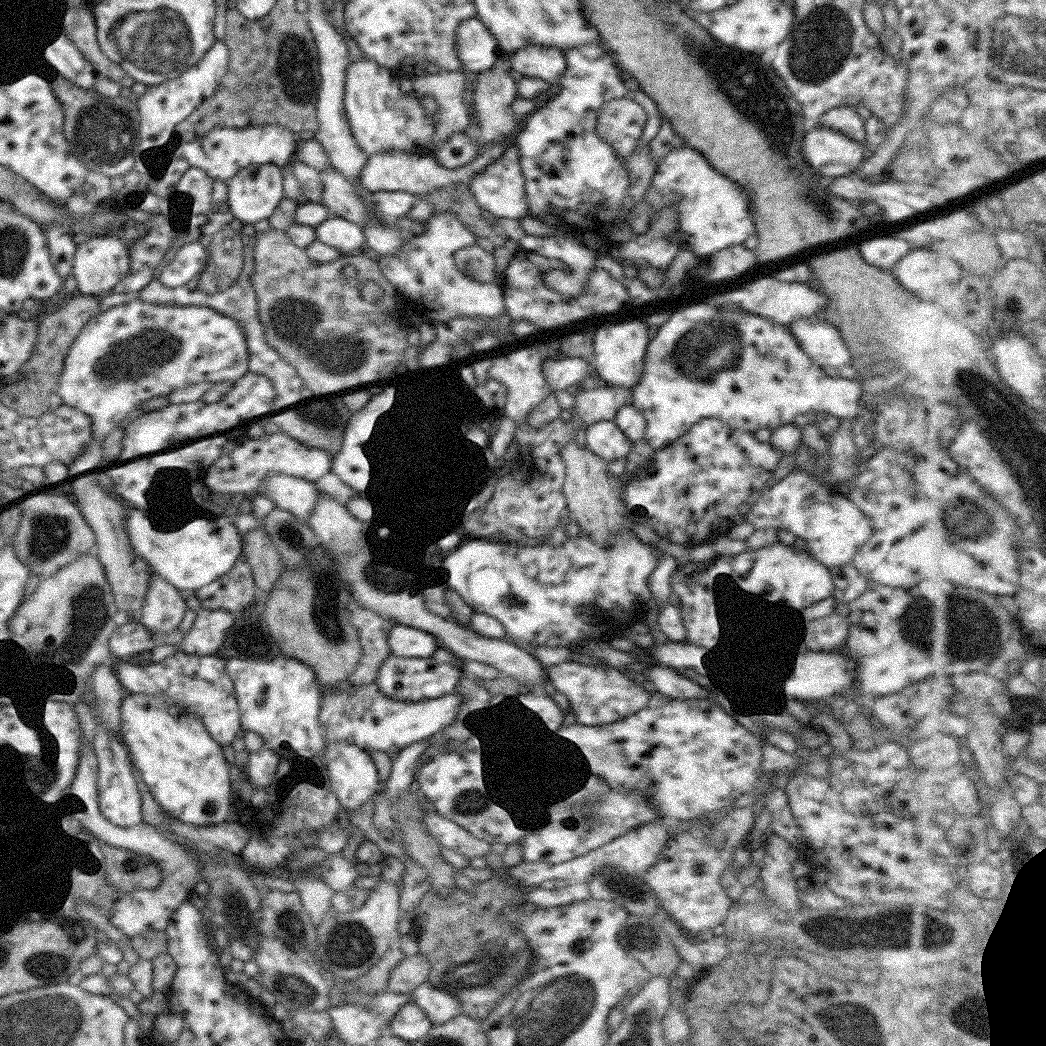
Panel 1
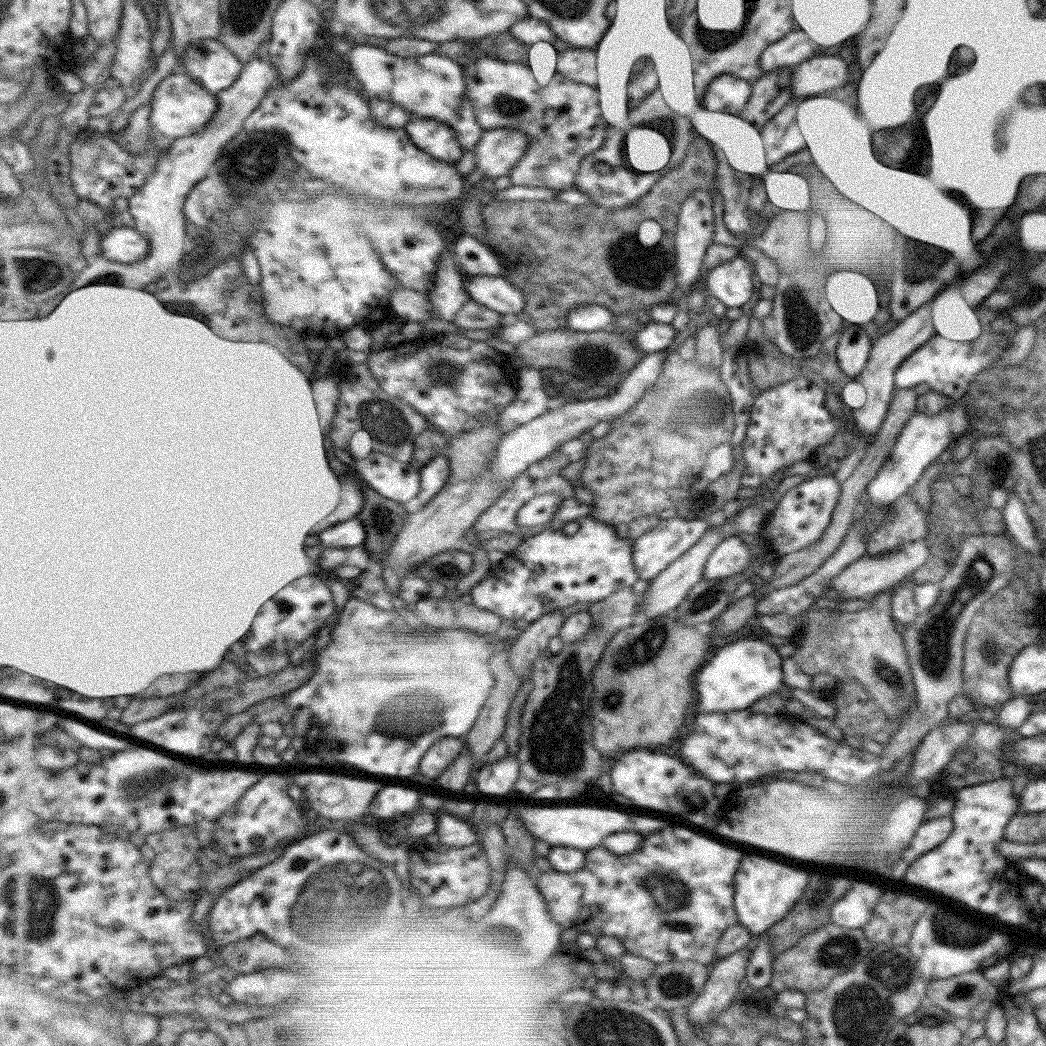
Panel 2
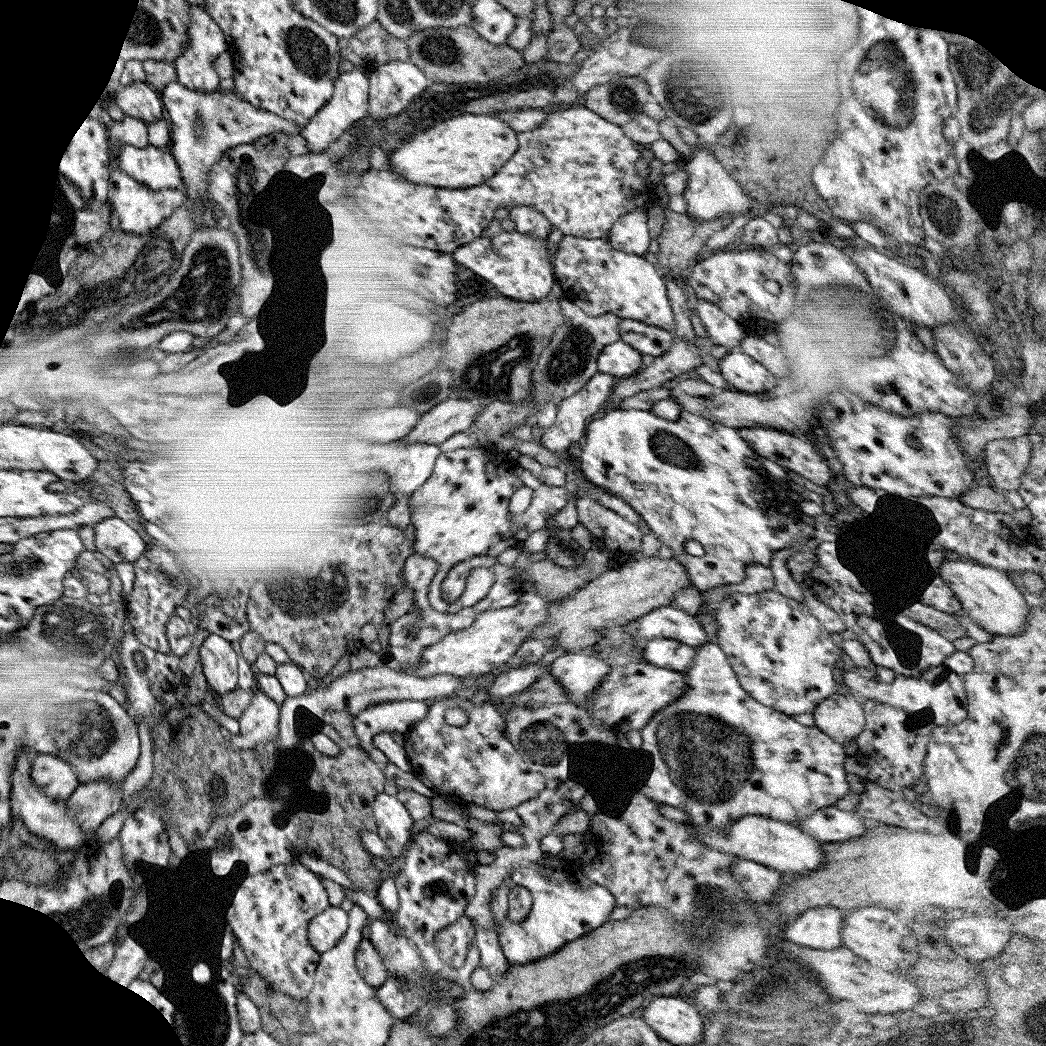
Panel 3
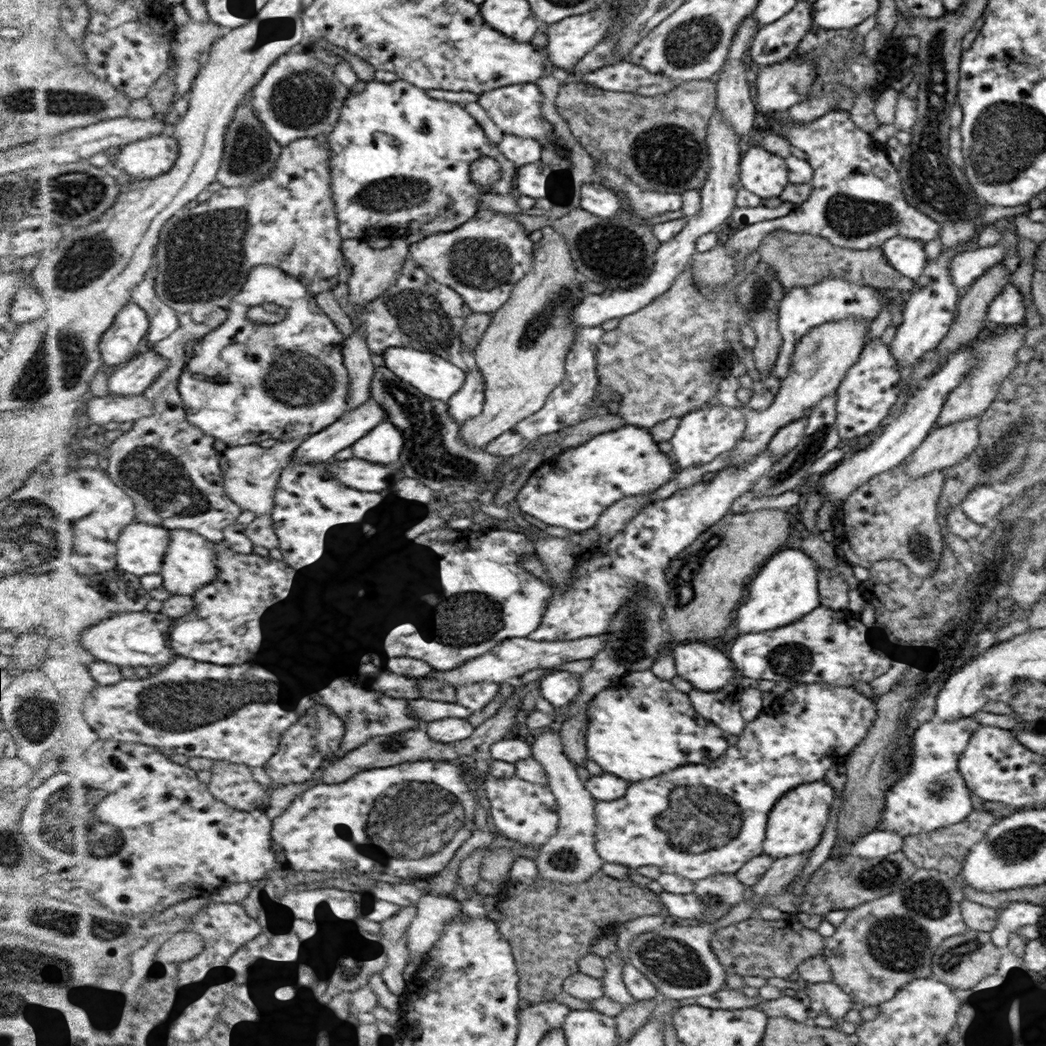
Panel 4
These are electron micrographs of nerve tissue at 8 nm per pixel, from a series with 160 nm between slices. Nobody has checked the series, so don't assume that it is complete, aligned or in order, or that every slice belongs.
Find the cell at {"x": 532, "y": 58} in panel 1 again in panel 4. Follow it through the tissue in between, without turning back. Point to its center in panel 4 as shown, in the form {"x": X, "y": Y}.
{"x": 508, "y": 13}

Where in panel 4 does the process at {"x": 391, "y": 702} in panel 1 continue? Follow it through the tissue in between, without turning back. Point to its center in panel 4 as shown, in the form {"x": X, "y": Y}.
{"x": 640, "y": 727}

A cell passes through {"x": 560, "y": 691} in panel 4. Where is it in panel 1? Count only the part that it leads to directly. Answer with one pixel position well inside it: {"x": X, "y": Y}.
{"x": 405, "y": 642}

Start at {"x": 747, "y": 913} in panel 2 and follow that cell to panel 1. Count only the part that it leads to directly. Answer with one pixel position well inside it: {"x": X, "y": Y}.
{"x": 186, "y": 771}

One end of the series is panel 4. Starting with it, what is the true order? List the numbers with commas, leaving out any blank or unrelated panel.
4, 2, 3, 1

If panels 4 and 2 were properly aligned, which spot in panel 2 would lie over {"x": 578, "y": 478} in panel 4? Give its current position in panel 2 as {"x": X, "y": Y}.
{"x": 533, "y": 575}

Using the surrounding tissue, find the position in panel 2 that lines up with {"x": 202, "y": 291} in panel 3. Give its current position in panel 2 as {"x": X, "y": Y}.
{"x": 927, "y": 639}

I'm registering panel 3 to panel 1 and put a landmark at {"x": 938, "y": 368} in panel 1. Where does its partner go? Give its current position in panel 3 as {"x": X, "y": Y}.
{"x": 940, "y": 872}

